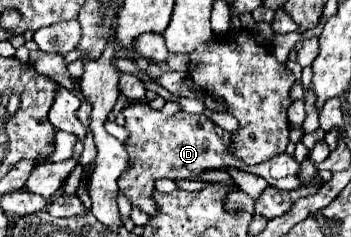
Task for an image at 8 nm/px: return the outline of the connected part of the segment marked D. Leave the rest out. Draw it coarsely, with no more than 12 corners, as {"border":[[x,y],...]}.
{"border":[[125,108],[119,188],[147,214],[157,178],[245,168],[203,114]]}

